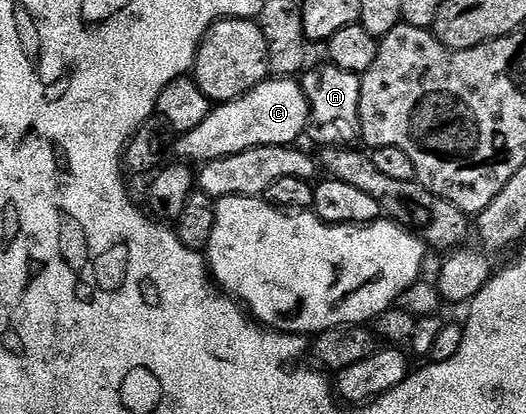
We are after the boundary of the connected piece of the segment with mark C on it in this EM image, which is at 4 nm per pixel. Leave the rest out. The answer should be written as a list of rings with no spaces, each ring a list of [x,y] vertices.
[[[268,78],[253,90],[249,90],[243,96],[238,96],[236,100],[219,102],[212,107],[211,113],[193,130],[182,133],[174,141],[173,152],[180,161],[208,162],[217,158],[225,158],[241,154],[245,150],[254,148],[268,148],[269,146],[291,146],[300,135],[306,133],[308,123],[311,118],[311,107],[307,101],[307,95],[303,93],[303,85],[295,78]]]

